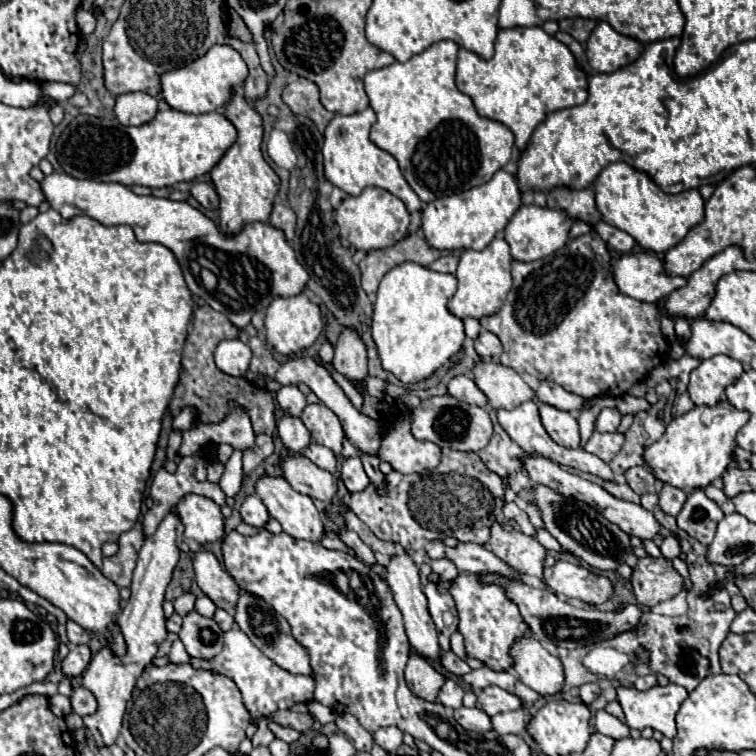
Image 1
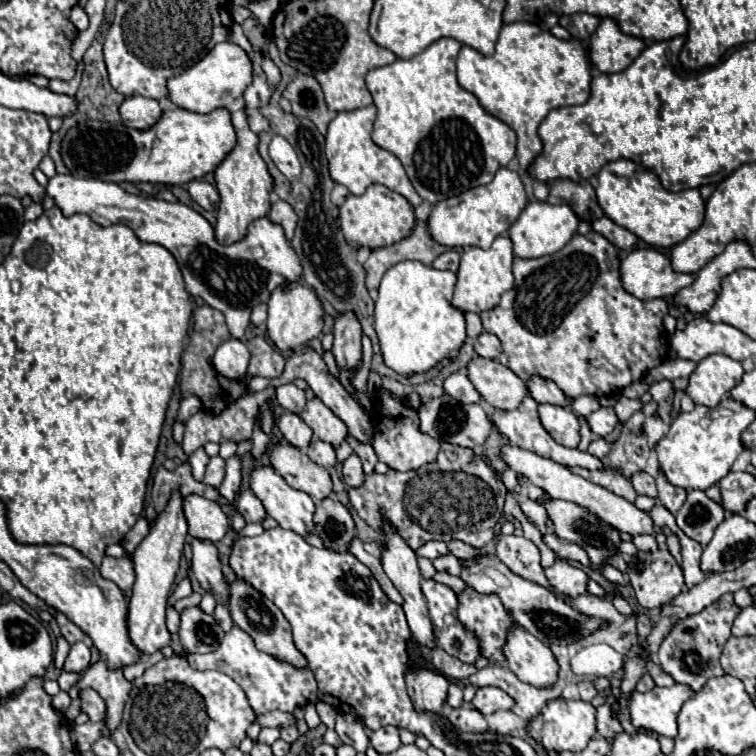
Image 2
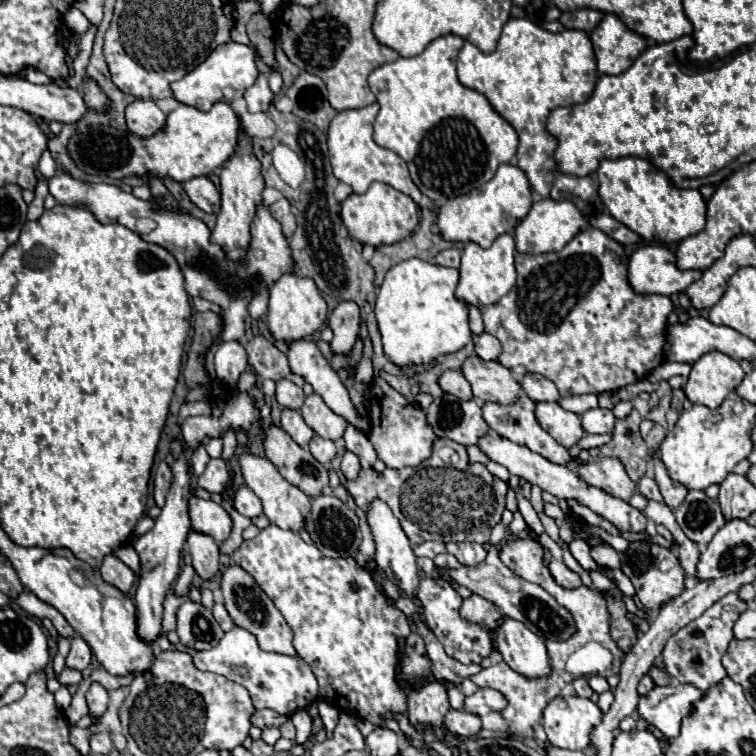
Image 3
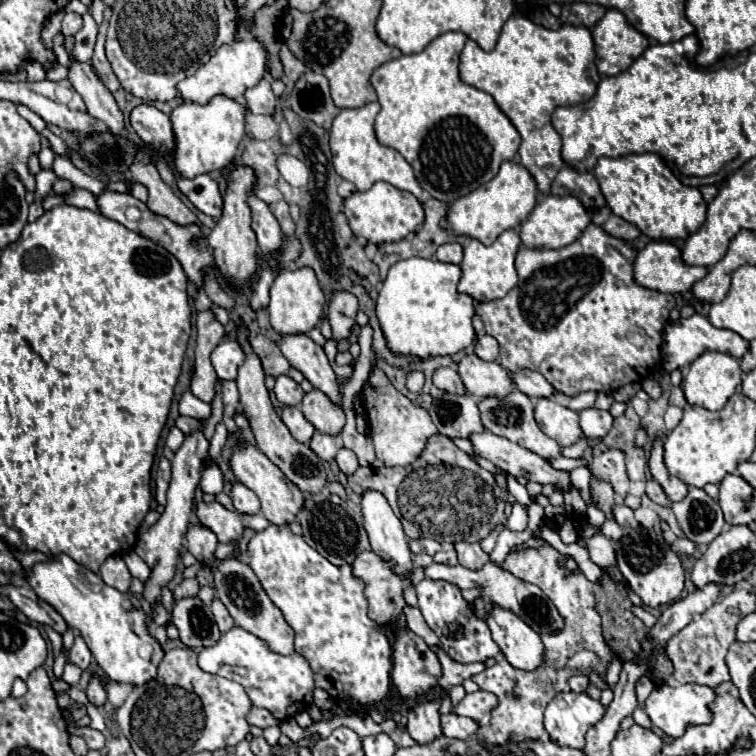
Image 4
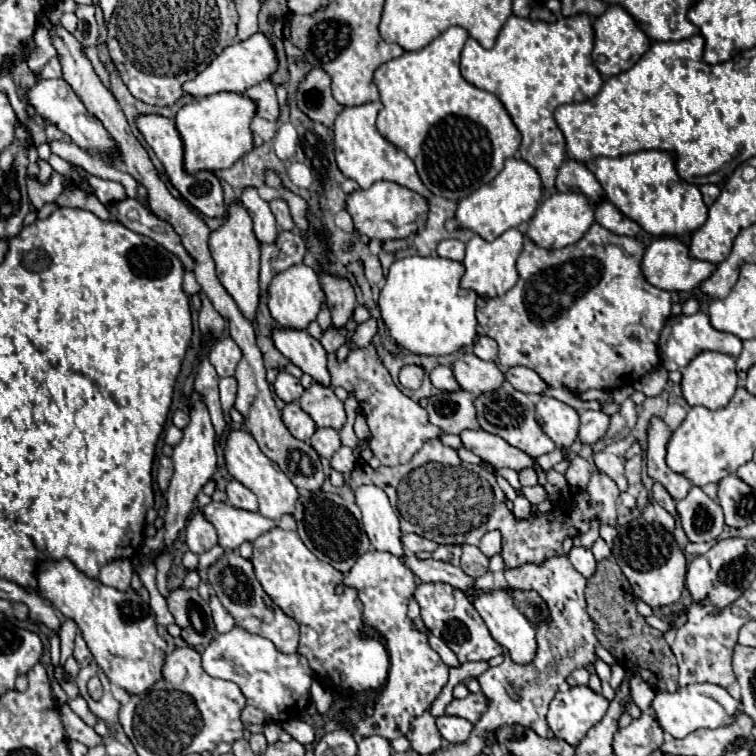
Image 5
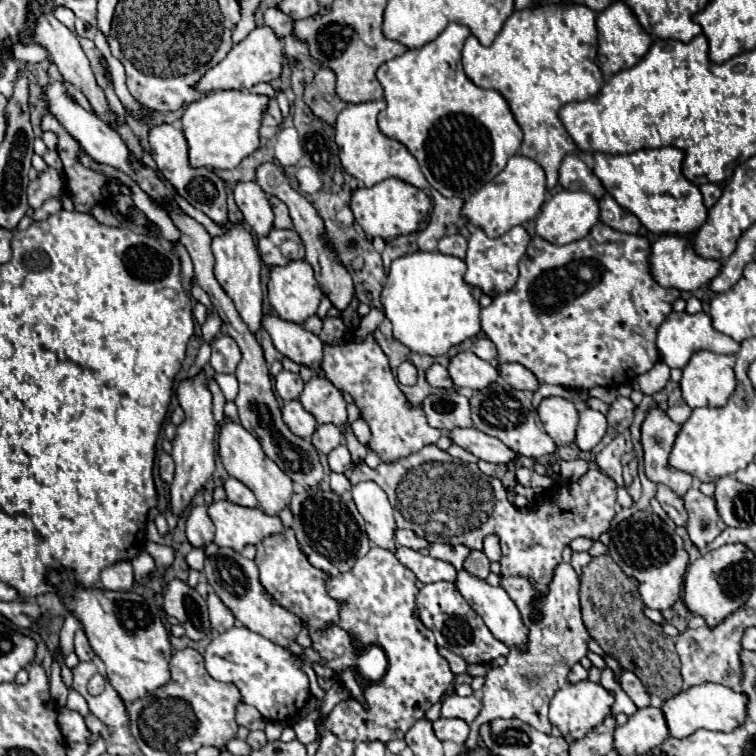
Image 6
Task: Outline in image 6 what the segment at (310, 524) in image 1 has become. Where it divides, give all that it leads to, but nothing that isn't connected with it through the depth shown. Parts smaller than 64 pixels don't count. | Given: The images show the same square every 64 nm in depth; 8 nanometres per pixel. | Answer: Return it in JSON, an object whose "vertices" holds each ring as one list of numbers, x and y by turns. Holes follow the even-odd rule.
{"vertices":[[224,422,220,426,218,444,220,444,220,458,222,458,222,464,228,470,228,474,232,478,240,480,242,484,246,484,256,494,262,512,268,512,270,516,278,516,280,510,290,504,290,498,294,494,292,480,264,454,260,442,236,422]]}

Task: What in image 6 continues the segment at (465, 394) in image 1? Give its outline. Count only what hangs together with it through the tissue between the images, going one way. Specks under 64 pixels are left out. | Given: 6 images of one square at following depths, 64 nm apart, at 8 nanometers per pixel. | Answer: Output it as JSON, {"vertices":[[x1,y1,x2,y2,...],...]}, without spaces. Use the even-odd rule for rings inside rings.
{"vertices":[[434,364,428,372,426,372,426,378,428,378,428,382,430,382,430,386,434,386,434,388,454,388,454,384,452,384,452,378,448,376,448,370,444,368,444,366,440,366,440,364]]}

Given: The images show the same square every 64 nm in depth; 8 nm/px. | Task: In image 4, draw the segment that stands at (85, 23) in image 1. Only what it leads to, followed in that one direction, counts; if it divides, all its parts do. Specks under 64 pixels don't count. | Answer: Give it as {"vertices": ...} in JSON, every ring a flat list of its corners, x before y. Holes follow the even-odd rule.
{"vertices":[[80,14,64,16,64,20,62,20,62,32,64,32,64,36,74,36,80,28,82,28,82,16]]}

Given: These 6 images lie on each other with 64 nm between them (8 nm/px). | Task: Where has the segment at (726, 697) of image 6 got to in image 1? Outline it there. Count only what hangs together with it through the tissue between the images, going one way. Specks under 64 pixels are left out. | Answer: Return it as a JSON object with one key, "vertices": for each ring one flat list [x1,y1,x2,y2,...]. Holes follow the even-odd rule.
{"vertices":[[678,684,654,686,646,692,620,686,616,700,624,710,628,728,636,730,652,728,662,732,666,738,674,738,676,736,674,716,680,704,686,700,686,690]]}

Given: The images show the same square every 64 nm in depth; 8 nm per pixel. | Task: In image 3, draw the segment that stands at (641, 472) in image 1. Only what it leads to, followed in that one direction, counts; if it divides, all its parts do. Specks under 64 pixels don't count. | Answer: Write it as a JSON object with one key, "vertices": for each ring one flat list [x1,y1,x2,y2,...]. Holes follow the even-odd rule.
{"vertices":[[642,476,638,480,638,490,642,496,646,496,648,500,656,500,656,502,662,502,662,496,660,496,660,490,658,490,658,484,648,478,648,476]]}

